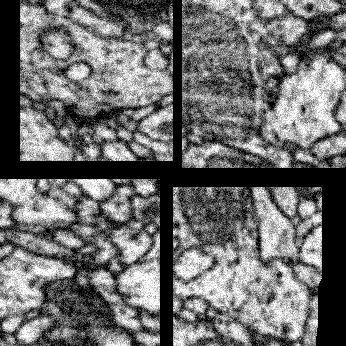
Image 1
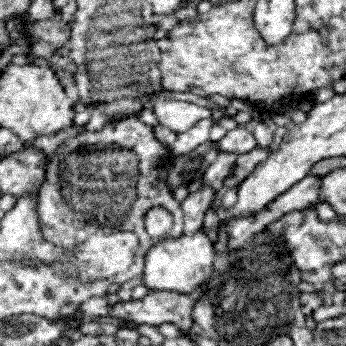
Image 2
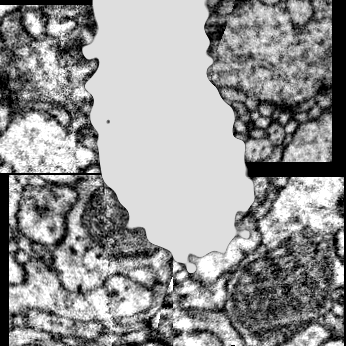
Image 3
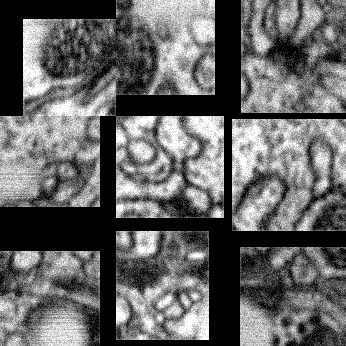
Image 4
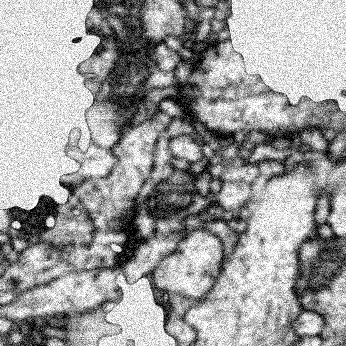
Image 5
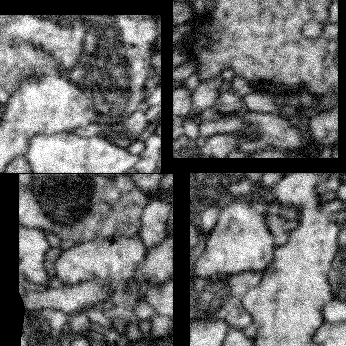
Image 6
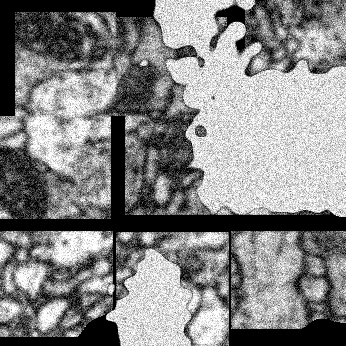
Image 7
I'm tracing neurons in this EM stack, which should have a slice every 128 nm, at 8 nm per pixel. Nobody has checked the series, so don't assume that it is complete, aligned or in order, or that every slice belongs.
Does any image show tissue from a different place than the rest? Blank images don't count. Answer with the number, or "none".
4

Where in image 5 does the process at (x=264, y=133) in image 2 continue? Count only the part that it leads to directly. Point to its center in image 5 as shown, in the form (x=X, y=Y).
(x=248, y=173)

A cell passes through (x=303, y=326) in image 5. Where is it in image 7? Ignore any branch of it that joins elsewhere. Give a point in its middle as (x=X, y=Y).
(x=315, y=267)

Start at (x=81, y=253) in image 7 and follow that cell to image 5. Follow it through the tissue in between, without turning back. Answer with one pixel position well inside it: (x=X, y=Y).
(x=114, y=199)

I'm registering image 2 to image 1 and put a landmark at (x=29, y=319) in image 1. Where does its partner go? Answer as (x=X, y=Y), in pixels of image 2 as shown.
(x=298, y=289)

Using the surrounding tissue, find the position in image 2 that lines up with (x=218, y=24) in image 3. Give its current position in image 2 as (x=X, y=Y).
(x=186, y=7)

